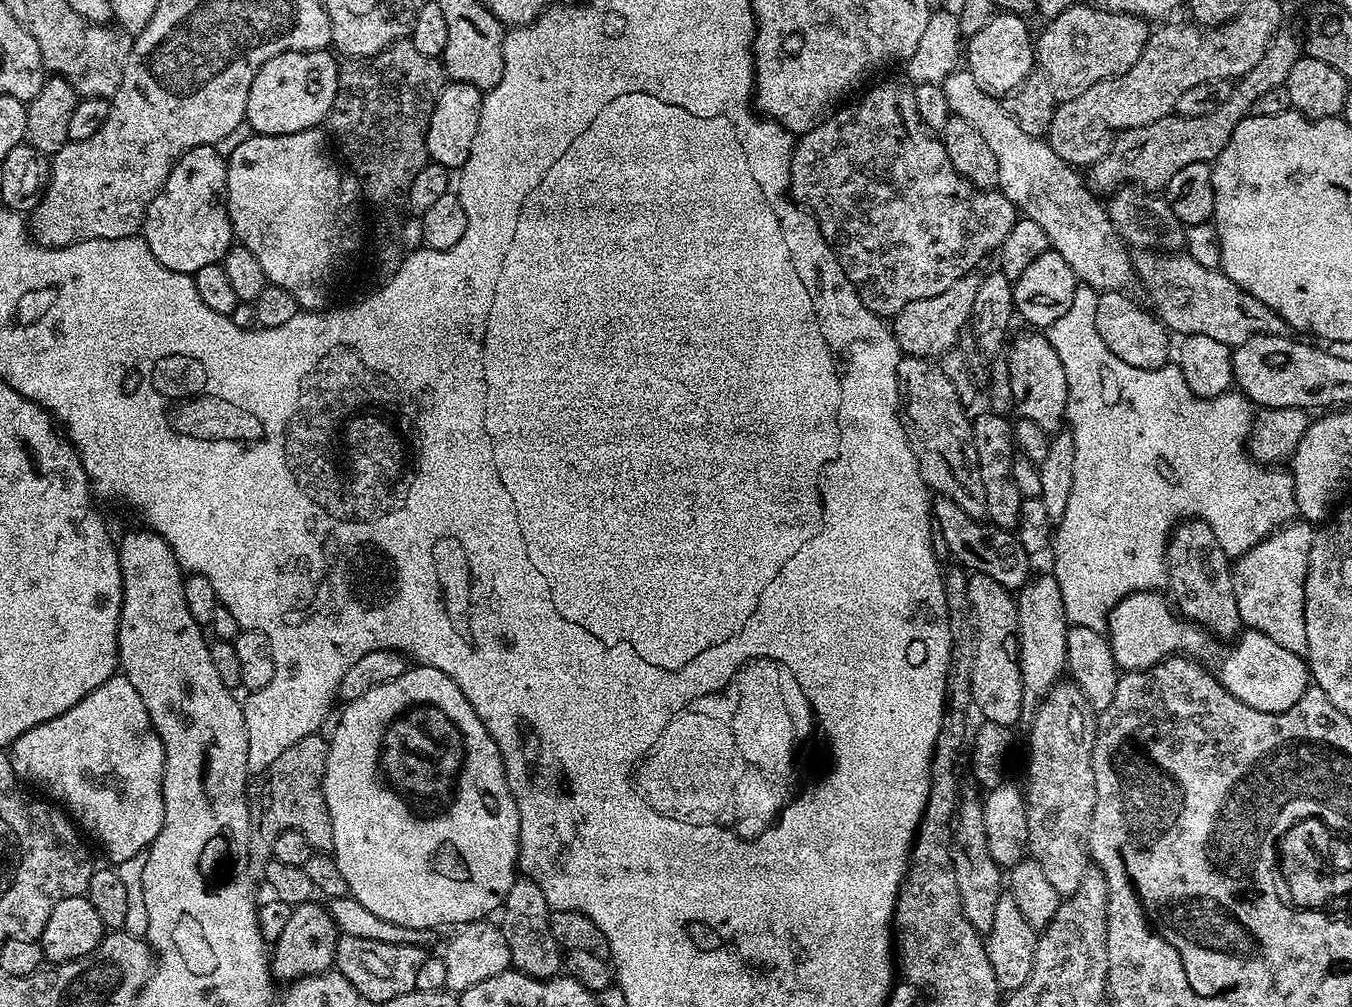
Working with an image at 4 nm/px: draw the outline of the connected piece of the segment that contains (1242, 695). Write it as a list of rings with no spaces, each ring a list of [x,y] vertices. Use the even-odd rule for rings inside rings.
[[[1244,630],[1227,645],[1220,665],[1214,668],[1220,685],[1234,698],[1254,706],[1263,712],[1290,710],[1298,698],[1310,687],[1310,673],[1303,655],[1290,653],[1285,647],[1278,646],[1266,634]],[[1229,647],[1229,648],[1228,648]]]

